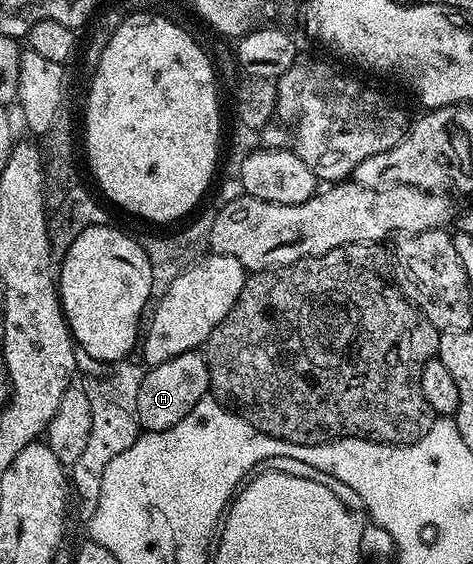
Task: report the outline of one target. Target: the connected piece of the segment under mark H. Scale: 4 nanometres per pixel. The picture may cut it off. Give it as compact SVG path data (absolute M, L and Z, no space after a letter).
M189 350L180 356L172 356L172 360L164 360L164 364L149 367L143 376L136 407L139 427L149 432L167 430L180 424L180 420L184 420L184 416L188 416L188 412L192 412L192 408L207 397L209 388L210 372L206 355L198 350Z

